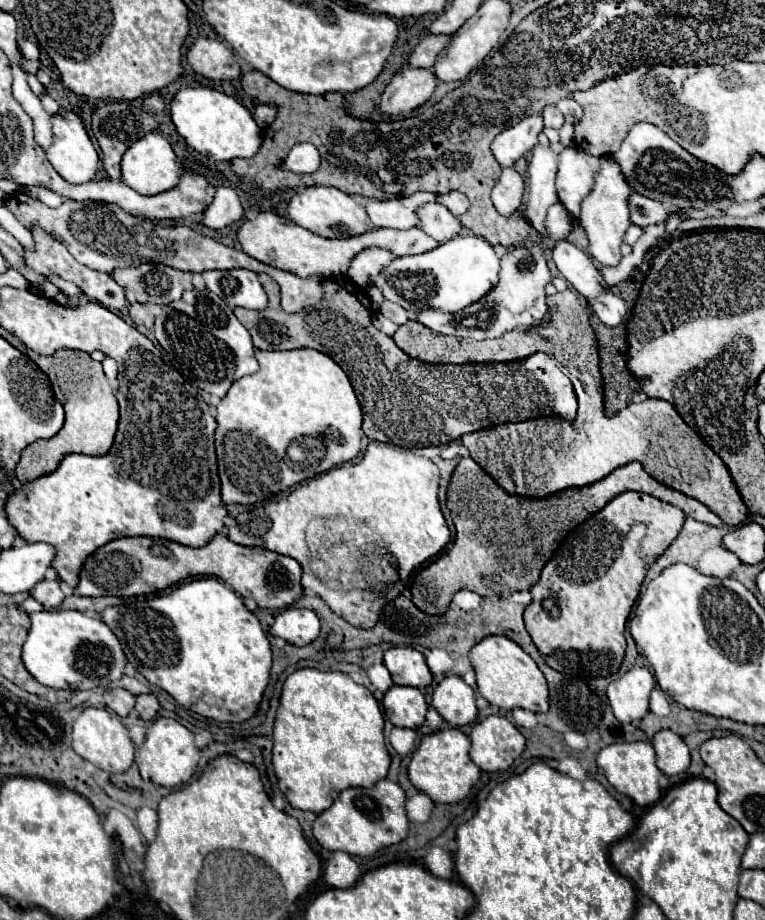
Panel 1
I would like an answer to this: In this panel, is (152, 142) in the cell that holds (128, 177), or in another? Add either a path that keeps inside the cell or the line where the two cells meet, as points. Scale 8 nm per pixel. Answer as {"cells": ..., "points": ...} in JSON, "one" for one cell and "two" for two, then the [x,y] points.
{"cells":"one","points":[[151,169]]}

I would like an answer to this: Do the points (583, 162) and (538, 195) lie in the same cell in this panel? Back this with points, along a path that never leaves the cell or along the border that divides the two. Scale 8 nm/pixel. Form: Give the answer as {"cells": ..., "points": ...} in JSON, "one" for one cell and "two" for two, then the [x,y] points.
{"cells":"two","points":[[558,202],[558,193],[556,190],[555,181],[556,174],[558,171],[558,158],[562,152]]}

